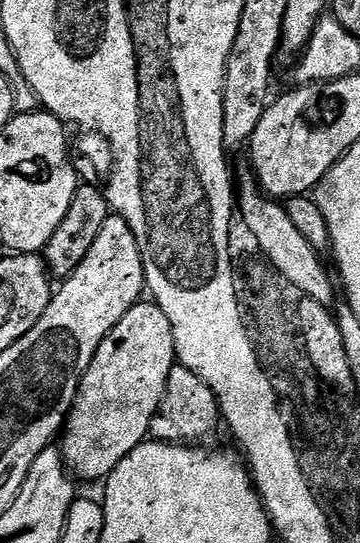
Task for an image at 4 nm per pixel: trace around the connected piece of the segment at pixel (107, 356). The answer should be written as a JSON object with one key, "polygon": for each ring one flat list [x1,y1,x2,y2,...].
{"polygon":[[151,300,137,302,134,308,130,308,130,312,126,312,126,316,122,316,122,320,118,320,118,324,114,324,106,340,102,340,90,368,80,380,76,403,72,406,62,431,64,460,77,479,85,478,88,482,98,481,97,483,107,479,123,458,130,456,134,448,146,441,154,416,160,411,160,401,164,398,166,384,175,365,177,361,174,336,170,320,166,320,166,312,162,312,162,308,158,308]]}

